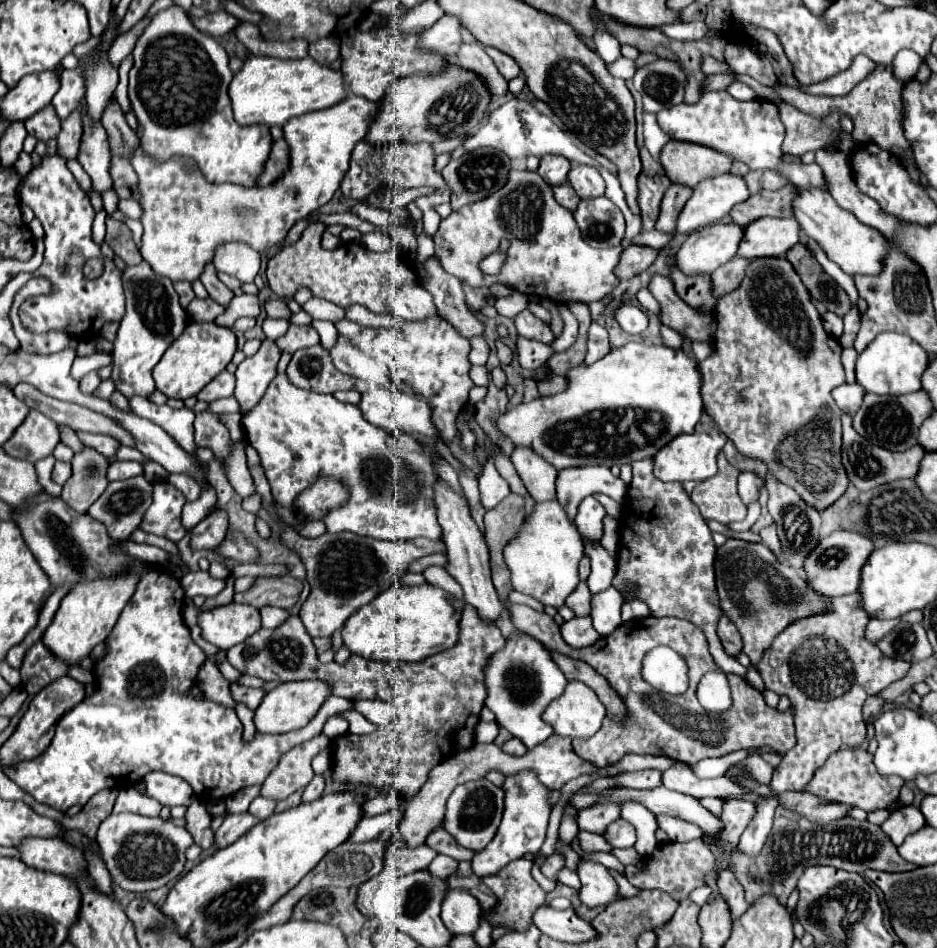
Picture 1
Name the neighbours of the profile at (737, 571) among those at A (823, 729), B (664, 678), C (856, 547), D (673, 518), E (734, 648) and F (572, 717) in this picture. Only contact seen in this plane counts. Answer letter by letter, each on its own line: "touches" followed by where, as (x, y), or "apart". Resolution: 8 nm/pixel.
A: touches (791, 623)
B: apart
C: touches (813, 589)
D: touches (715, 582)
E: touches (737, 630)
F: apart

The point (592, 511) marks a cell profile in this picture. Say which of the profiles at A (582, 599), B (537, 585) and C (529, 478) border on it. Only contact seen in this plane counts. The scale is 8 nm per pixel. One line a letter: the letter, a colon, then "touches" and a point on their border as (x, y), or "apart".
A: apart
B: touches (578, 531)
C: apart

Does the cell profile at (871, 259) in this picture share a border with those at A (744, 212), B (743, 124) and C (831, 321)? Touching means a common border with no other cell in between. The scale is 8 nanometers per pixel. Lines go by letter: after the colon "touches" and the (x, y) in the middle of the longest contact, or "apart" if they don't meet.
A: touches (792, 202)
B: touches (811, 187)
C: apart

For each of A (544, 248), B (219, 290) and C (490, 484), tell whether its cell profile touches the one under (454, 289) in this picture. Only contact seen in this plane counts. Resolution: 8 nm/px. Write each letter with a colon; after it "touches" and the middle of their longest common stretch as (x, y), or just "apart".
A: touches (448, 272)
B: apart
C: apart

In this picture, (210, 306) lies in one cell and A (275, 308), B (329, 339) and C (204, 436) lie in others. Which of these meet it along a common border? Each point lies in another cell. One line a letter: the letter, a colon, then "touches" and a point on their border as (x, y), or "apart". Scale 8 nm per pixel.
A: apart
B: apart
C: apart

